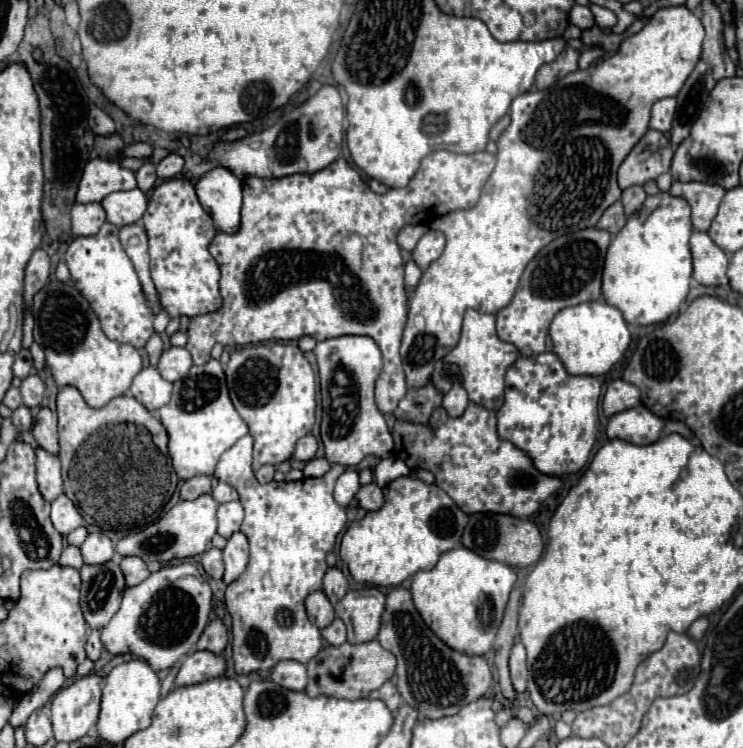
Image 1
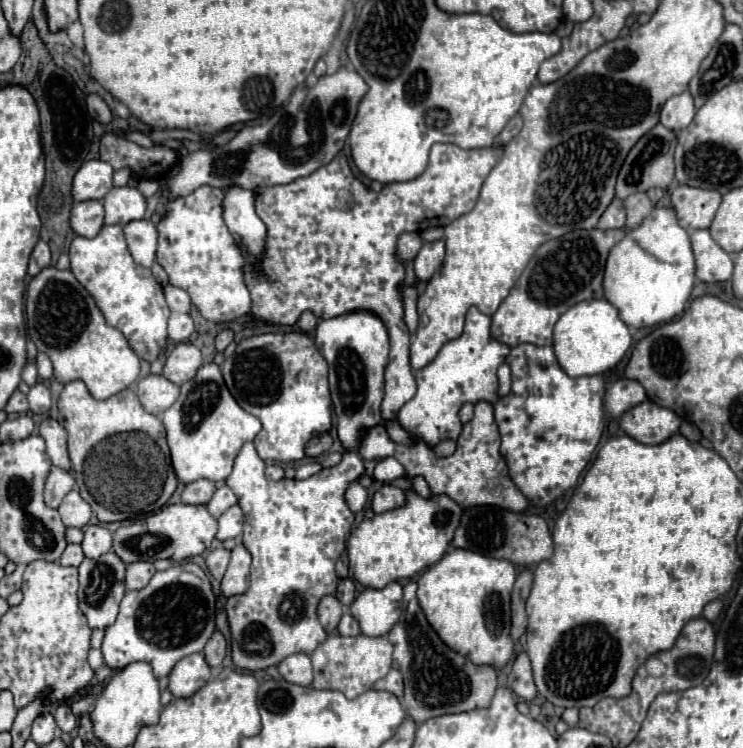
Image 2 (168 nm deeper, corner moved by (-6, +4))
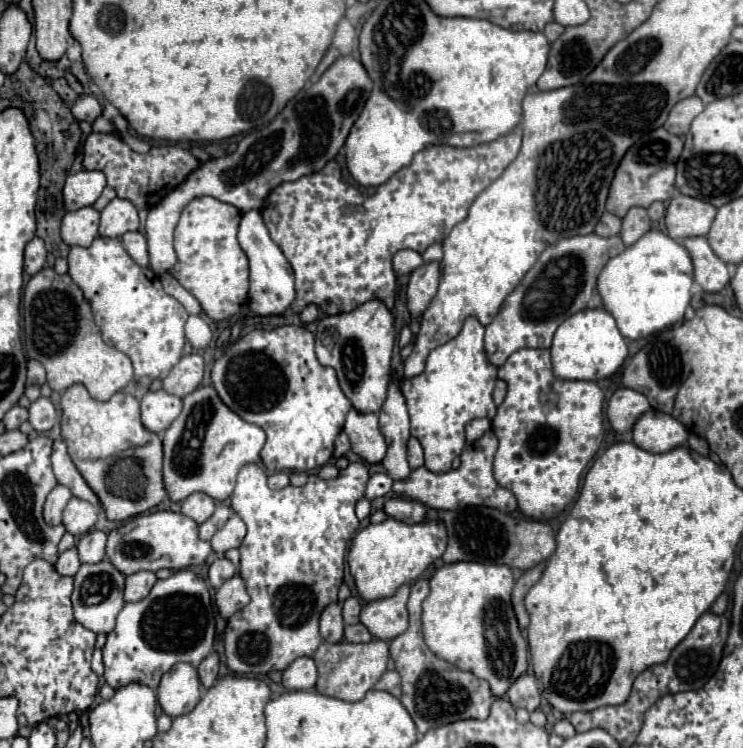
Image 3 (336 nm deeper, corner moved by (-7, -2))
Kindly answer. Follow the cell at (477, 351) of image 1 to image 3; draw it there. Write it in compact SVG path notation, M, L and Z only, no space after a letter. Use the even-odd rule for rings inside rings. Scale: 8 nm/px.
M466 318L460 334L450 342L434 348L426 360L426 370L402 382L406 398L412 436L424 448L424 466L430 472L448 472L452 460L464 448L464 426L474 418L494 418L496 404L492 390L498 368L486 360L484 354L484 326L476 318Z

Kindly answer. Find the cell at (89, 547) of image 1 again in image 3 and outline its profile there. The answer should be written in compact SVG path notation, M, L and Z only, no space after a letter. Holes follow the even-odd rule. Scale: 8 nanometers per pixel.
M90 530L80 538L76 544L80 562L84 564L96 564L106 558L106 534L100 530Z

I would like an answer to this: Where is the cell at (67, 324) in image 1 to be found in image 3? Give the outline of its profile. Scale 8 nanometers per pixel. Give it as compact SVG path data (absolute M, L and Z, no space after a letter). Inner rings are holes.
M42 268L24 288L24 346L28 356L46 368L52 390L62 392L80 382L94 400L104 402L132 382L130 358L100 338L82 290L68 274L60 276L54 268Z

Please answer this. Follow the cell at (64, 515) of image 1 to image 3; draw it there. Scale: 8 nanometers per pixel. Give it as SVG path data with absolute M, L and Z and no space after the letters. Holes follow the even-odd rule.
M72 498L64 510L62 524L64 524L66 532L80 536L80 534L86 534L88 530L92 530L96 520L98 520L98 510L92 504Z

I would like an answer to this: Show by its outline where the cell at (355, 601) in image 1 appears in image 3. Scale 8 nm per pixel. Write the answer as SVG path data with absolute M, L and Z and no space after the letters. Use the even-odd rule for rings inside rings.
M404 584L394 596L370 602L362 608L360 622L372 632L374 638L390 642L408 628L408 594L410 586Z

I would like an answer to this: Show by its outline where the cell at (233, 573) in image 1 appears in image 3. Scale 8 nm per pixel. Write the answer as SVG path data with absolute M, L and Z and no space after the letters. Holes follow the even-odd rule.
M236 574L234 578L226 580L218 590L216 590L216 606L220 610L222 618L230 618L238 610L242 610L250 602L250 596L246 592L246 586L242 578Z

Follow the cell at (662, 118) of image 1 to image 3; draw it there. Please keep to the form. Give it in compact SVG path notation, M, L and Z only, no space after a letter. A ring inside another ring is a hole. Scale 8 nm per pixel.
M690 96L690 98L686 98L686 100L680 100L680 102L672 108L672 112L670 112L664 128L666 128L668 132L676 134L676 136L684 136L684 134L688 132L690 124L692 124L692 120L694 120L702 110L704 110L704 104L702 104L702 100L700 100L698 96Z

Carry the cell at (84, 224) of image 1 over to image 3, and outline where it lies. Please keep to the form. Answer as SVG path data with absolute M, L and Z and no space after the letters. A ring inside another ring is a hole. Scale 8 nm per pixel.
M92 206L80 208L76 212L66 212L62 218L60 236L68 246L88 246L98 234L100 212Z

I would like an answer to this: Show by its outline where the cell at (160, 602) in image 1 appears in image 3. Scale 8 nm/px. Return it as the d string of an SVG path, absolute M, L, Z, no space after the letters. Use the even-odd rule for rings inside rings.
M178 570L166 580L158 580L152 592L140 600L126 604L118 614L116 628L108 634L104 652L104 680L112 688L132 682L156 688L160 676L174 664L188 662L194 668L212 652L214 644L214 612L206 584L192 570Z

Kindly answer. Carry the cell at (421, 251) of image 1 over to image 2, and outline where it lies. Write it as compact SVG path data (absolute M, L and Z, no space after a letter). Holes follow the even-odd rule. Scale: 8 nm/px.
M445 240L423 242L419 254L415 256L417 280L427 282L435 274L435 270L441 266L443 258L445 258Z

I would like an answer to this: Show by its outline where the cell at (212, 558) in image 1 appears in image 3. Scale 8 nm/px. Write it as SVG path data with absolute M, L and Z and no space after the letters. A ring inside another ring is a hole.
M226 558L214 560L214 562L210 564L210 584L212 584L214 588L220 588L220 584L222 584L224 580L232 578L236 572L238 572L238 568L236 568L230 560L226 560Z

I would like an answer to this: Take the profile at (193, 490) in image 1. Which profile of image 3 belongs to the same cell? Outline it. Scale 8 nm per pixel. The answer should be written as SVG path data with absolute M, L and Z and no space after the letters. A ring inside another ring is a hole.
M196 492L182 502L182 514L196 520L196 524L202 524L214 514L214 500L206 494Z

